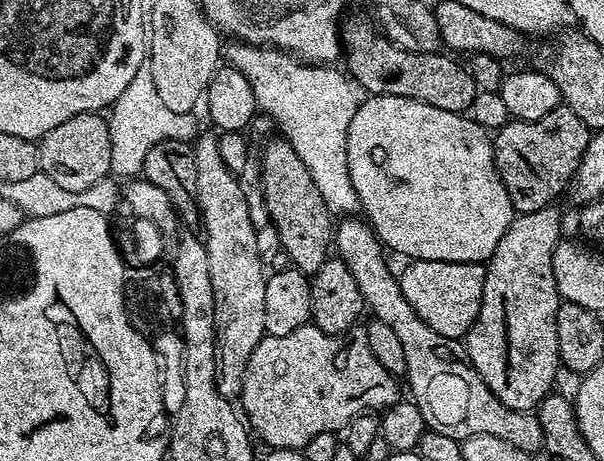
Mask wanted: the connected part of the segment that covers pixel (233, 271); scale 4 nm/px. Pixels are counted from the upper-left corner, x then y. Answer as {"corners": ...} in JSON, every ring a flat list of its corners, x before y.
{"corners":[[214,133,194,139,197,164,197,200,201,230,209,256,209,280,213,280,213,324,215,325,215,379,221,396,238,399,245,368,253,348,267,334,265,328,265,284,269,277,257,254,256,228,249,216,241,184,221,160,219,139]]}

